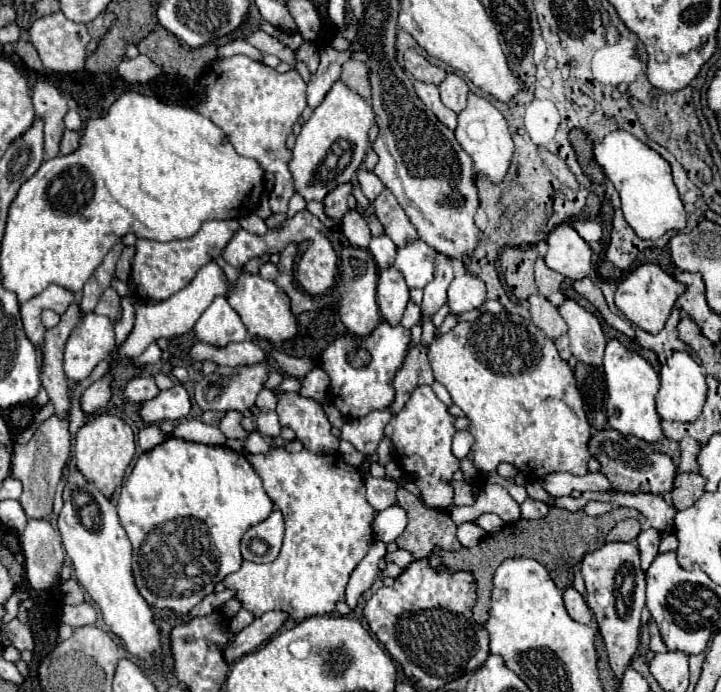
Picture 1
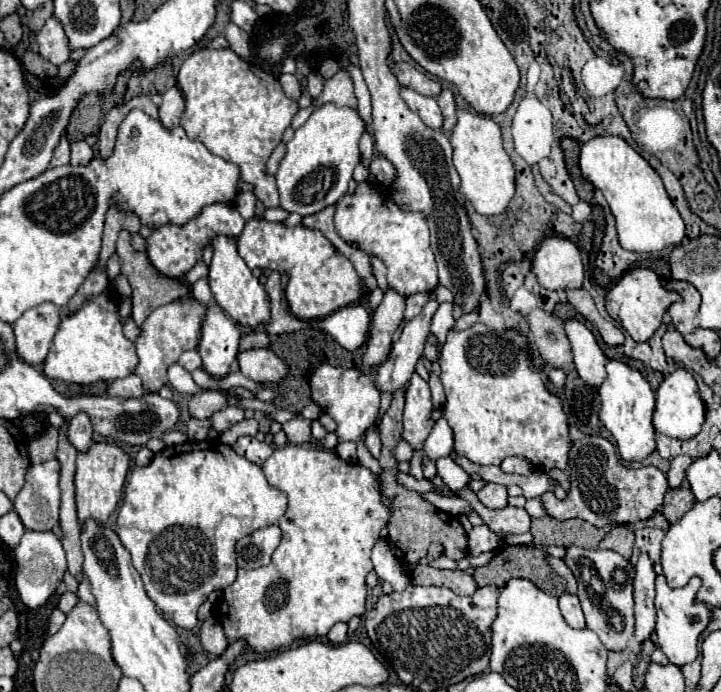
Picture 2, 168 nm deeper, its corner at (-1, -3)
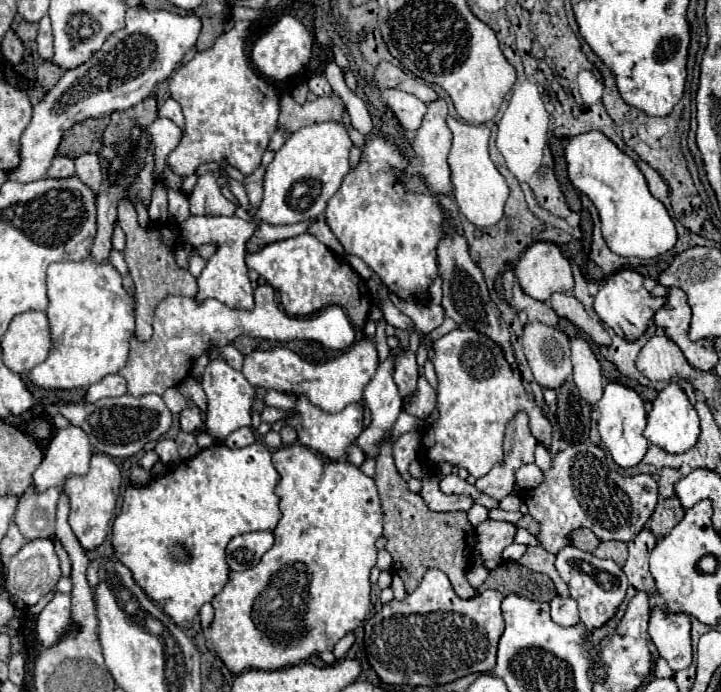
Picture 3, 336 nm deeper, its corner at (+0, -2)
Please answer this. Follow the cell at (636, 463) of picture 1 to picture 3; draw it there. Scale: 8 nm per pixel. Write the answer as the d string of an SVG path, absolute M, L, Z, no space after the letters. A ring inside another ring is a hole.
M573 443L565 451L553 455L553 467L545 471L545 479L537 489L519 491L529 507L529 515L541 523L537 539L541 545L557 553L569 545L567 533L577 527L589 527L601 541L629 541L649 521L657 505L657 481L653 475L623 477L607 465L607 453L591 443Z

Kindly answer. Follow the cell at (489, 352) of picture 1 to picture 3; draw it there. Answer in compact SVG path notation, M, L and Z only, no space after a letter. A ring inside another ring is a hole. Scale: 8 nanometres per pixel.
M465 327L465 329L453 329L451 333L443 335L441 339L437 339L433 343L433 365L437 371L437 379L439 379L439 389L437 389L437 403L439 403L439 421L435 427L427 427L421 439L421 455L419 461L423 461L425 465L429 465L429 461L433 465L437 465L439 461L447 461L451 465L457 467L465 467L469 471L469 475L473 477L483 477L487 475L495 463L501 463L503 459L503 439L505 439L505 429L507 423L519 413L525 411L529 417L529 429L531 435L539 441L539 445L543 445L545 449L549 449L551 445L551 423L545 417L545 413L541 411L541 407L535 403L533 393L529 393L521 381L521 377L515 377L511 365L505 359L505 353L501 349L501 345L497 345L495 341L491 341L487 335Z

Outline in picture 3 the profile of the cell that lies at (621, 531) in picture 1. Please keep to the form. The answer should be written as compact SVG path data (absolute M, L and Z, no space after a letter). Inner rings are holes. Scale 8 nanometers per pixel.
M603 541L603 543L599 543L599 547L595 549L593 555L603 557L603 559L613 559L617 565L625 565L627 543L623 543L623 541Z

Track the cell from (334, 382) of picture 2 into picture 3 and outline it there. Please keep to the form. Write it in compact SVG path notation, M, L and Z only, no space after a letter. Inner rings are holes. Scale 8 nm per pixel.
M301 395L295 405L297 413L293 417L287 417L287 423L297 429L299 441L317 453L329 457L329 459L341 459L345 455L345 447L355 443L359 433L363 431L363 403L351 403L339 413L325 413L317 405L313 405L307 395Z

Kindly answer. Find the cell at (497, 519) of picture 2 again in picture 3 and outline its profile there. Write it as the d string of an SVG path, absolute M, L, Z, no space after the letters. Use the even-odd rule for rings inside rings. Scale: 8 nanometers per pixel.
M487 519L477 527L475 549L481 553L487 569L495 569L501 565L501 551L509 543L513 543L515 533L517 533L517 525L509 521Z

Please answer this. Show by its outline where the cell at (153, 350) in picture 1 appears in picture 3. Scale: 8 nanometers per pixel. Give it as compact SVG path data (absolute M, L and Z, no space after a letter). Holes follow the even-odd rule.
M87 257L81 263L53 263L47 269L47 317L51 323L51 333L57 333L49 357L31 369L29 379L43 389L75 389L89 387L99 383L105 375L117 373L129 355L129 339L135 335L135 315L133 315L133 297L123 289L119 273L111 263L95 263Z

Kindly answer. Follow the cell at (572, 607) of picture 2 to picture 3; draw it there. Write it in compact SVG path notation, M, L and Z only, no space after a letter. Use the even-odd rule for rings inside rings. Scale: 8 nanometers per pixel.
M555 597L551 601L551 619L557 625L571 627L579 623L579 613L577 613L577 601L571 597Z

